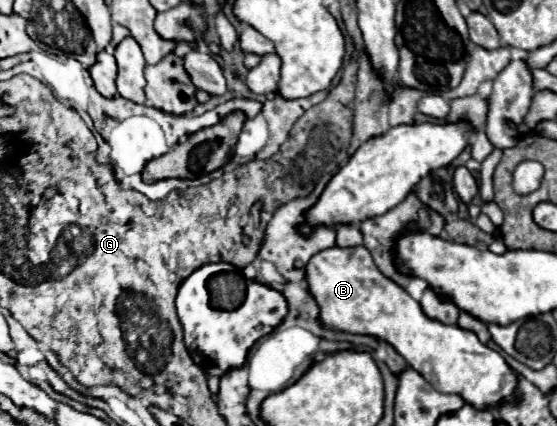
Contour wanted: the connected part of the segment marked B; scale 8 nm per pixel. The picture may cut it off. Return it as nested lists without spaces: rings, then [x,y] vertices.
[[[333,246],[315,254],[305,266],[305,280],[309,294],[319,306],[319,322],[323,328],[373,336],[391,344],[433,388],[445,394],[459,394],[475,408],[491,408],[515,398],[517,376],[503,356],[481,344],[469,330],[429,320],[421,312],[419,302],[379,272],[365,246]]]

